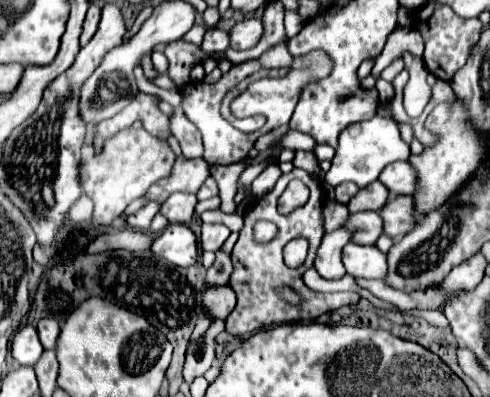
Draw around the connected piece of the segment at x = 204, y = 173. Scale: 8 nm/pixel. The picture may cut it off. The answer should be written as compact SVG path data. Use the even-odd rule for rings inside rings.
M178 156L170 178L164 178L164 180L156 182L148 190L146 196L150 200L162 204L174 192L192 192L192 194L196 194L200 190L200 186L206 182L208 176L210 176L210 164L208 162L204 162L202 158L188 160L184 156Z

